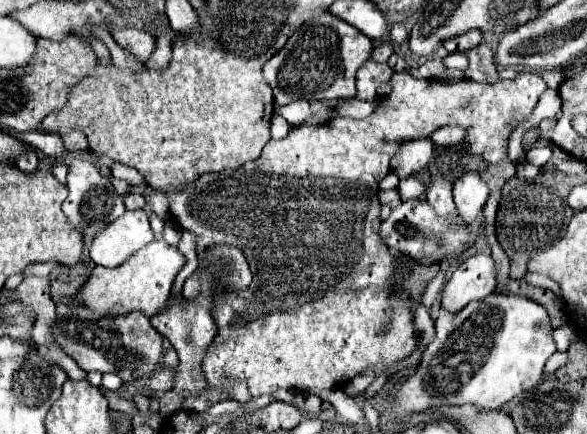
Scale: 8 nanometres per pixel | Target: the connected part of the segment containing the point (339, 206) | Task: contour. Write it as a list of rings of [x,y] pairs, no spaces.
[[[394,73],[392,93],[382,97],[378,111],[366,119],[334,117],[328,123],[294,127],[286,139],[268,141],[256,163],[248,163],[232,175],[208,173],[178,191],[162,189],[168,197],[172,219],[182,231],[196,235],[200,263],[208,247],[218,243],[234,245],[242,249],[254,275],[248,289],[214,295],[212,315],[218,333],[200,365],[208,381],[208,391],[184,399],[184,409],[202,413],[210,405],[226,399],[226,393],[220,389],[222,377],[244,381],[254,397],[274,393],[280,387],[314,393],[318,389],[342,387],[356,375],[362,375],[370,365],[406,359],[416,349],[414,317],[408,305],[410,295],[406,293],[404,299],[394,291],[398,261],[380,237],[378,181],[390,173],[390,159],[402,141],[430,137],[446,125],[466,127],[470,153],[482,155],[486,163],[506,161],[512,129],[532,113],[544,91],[546,83],[536,73],[520,73],[516,79],[494,85],[476,81],[444,85],[414,79],[410,73]]]

